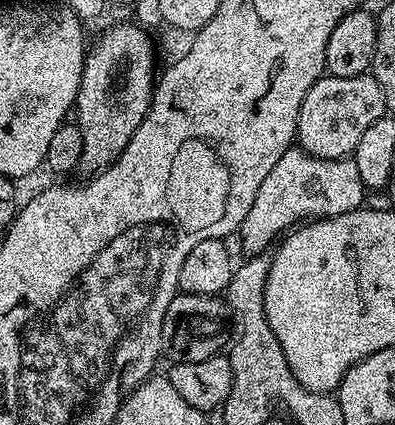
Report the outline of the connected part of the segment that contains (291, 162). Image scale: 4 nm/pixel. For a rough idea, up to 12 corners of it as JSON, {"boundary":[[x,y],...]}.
{"boundary":[[299,147],[274,163],[237,230],[248,257],[297,223],[357,212],[355,160]]}

